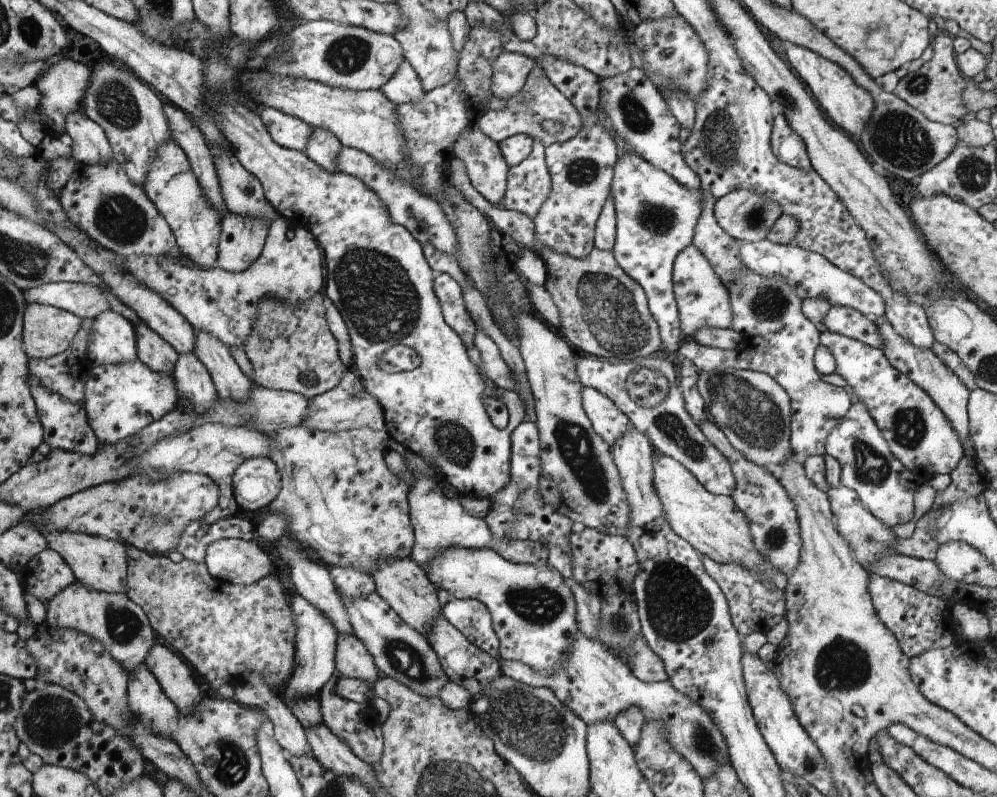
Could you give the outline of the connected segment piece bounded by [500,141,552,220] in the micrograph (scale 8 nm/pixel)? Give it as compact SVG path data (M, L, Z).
M534 141L528 158L519 165L510 167L506 194L500 202L511 211L536 217L551 192L551 173L546 161L546 148Z

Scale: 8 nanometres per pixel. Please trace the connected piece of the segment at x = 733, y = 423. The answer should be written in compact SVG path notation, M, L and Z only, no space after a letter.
M720 368L716 371L699 371L698 386L699 392L705 400L709 419L716 425L726 438L741 452L750 462L774 470L782 465L791 456L791 399L787 390L780 386L779 382L769 374L753 371L750 369Z

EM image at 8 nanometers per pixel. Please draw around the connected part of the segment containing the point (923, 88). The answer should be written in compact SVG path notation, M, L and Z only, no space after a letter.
M940 31L935 37L932 37L930 45L933 48L933 57L919 70L899 79L893 93L931 121L945 125L956 124L968 111L961 97L968 79L961 74L958 68L952 35L946 31Z

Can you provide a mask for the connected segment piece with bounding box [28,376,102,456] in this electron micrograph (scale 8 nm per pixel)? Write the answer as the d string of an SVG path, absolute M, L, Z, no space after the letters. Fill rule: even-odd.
M28 376L31 394L36 399L36 406L39 408L39 417L42 419L45 430L45 441L52 449L62 449L75 452L81 455L92 456L102 445L99 437L92 430L90 419L87 417L87 409L83 402L75 403L61 394L41 385L38 379Z

